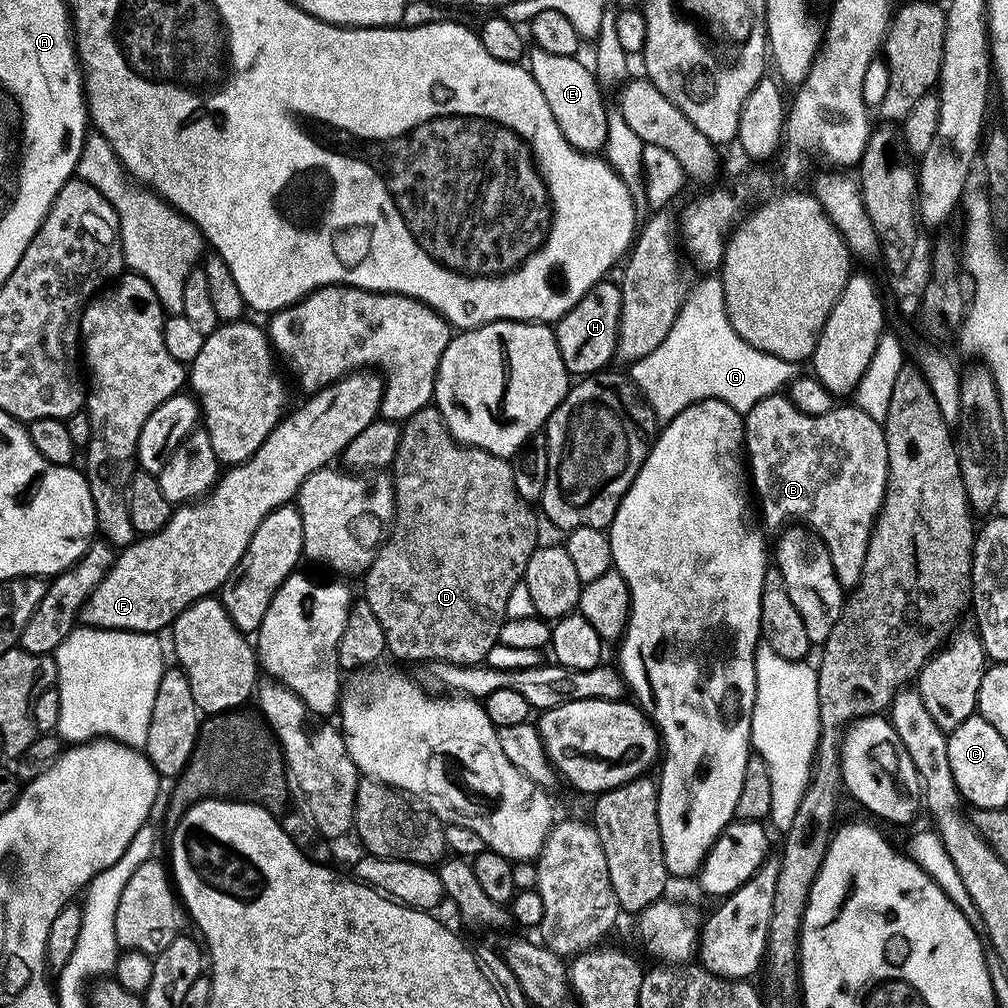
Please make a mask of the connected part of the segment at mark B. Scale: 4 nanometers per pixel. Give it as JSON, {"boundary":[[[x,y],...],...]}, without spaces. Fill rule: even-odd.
{"boundary":[[[777,394],[766,398],[762,402],[758,402],[758,406],[754,406],[754,410],[750,410],[744,416],[744,447],[746,449],[746,460],[750,465],[750,484],[758,497],[758,508],[762,513],[763,523],[769,529],[771,529],[770,527],[781,527],[780,529],[783,529],[785,527],[783,524],[787,520],[801,520],[804,523],[801,525],[807,526],[811,531],[815,532],[830,550],[830,558],[834,562],[836,576],[846,590],[855,589],[864,573],[866,554],[870,550],[870,542],[872,540],[872,531],[876,529],[876,520],[880,517],[880,507],[884,504],[884,495],[888,489],[888,470],[890,468],[890,450],[886,446],[886,434],[884,433],[883,423],[870,418],[870,414],[866,414],[859,406],[851,407],[842,408],[840,406],[825,416],[811,417],[810,414],[804,414],[798,406],[792,404],[787,395]]]}

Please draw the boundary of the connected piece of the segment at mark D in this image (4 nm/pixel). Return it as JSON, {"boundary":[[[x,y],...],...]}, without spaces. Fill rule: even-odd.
{"boundary":[[[431,407],[418,410],[403,425],[402,442],[398,446],[398,458],[394,465],[394,483],[396,485],[396,520],[392,530],[386,537],[385,554],[377,555],[370,570],[363,577],[363,599],[370,604],[382,630],[386,633],[388,652],[390,656],[402,662],[430,662],[430,664],[446,663],[460,667],[479,667],[487,663],[493,648],[500,644],[501,632],[508,621],[510,594],[514,594],[514,586],[524,583],[526,566],[530,566],[530,558],[534,558],[537,548],[541,547],[540,520],[537,509],[526,503],[518,486],[514,482],[514,467],[507,459],[496,457],[481,448],[467,448],[460,444],[450,434],[442,414]]]}

